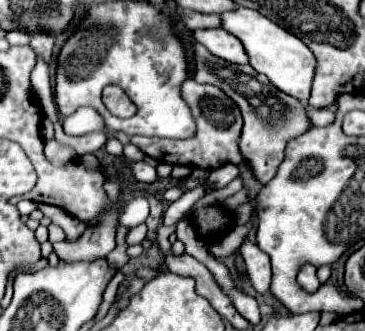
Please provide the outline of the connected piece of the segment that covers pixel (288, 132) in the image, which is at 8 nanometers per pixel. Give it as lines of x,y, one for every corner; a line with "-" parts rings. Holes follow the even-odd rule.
189,39
193,47
193,79
197,83
211,83
225,91
241,109
243,115
243,133
241,133
241,153
249,161
255,177
265,185
277,173
277,165
283,161
285,145
289,139
305,133
309,129
309,119
305,113
305,103
277,91
269,79
257,73
251,65
233,65
211,55
201,43
-
271,141
271,143
269,143

